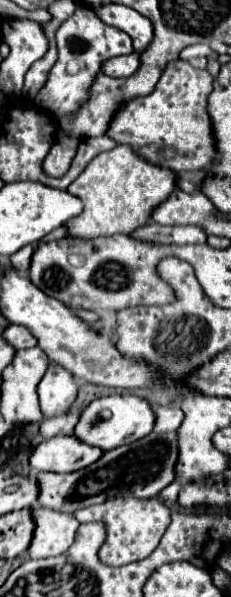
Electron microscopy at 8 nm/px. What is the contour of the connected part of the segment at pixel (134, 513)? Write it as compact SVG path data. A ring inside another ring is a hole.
M110 498L102 504L88 506L74 512L78 522L102 522L106 526L106 540L100 546L100 560L108 566L128 564L130 560L146 558L158 546L166 526L170 524L170 510L156 498Z

